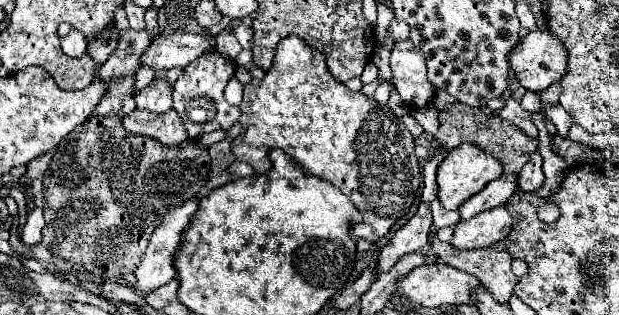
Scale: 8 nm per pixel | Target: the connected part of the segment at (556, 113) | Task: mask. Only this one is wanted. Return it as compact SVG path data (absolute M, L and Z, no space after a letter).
M556 105L556 107L544 107L544 113L556 125L556 133L560 137L566 137L568 139L568 129L572 125L572 117L560 105Z

